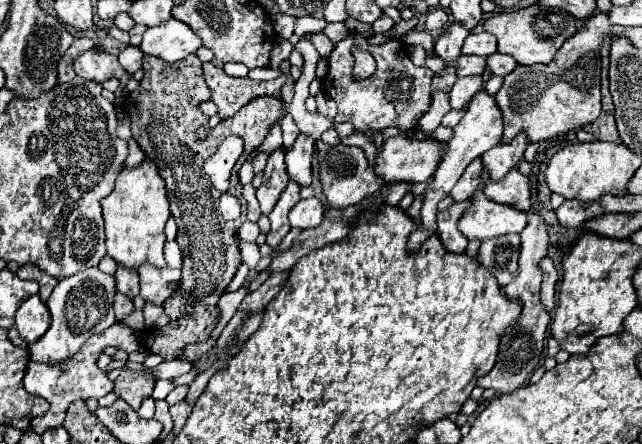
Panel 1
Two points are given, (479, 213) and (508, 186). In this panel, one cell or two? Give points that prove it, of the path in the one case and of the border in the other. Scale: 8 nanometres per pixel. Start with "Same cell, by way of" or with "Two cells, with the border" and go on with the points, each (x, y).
Two cells, with the border (489, 177), (486, 185), (483, 187), (483, 193), (491, 201), (514, 205), (517, 209), (528, 212)

